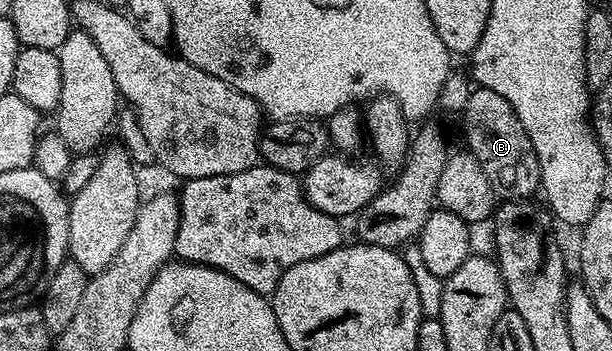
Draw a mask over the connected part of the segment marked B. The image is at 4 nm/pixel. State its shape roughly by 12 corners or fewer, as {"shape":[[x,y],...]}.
{"shape":[[477,86],[462,120],[492,192],[541,190],[534,145],[510,101]]}

